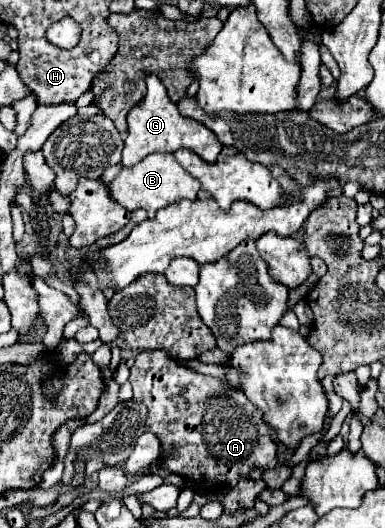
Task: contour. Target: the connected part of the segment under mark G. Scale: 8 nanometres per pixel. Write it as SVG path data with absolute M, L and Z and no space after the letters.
M156 74L146 76L146 96L128 112L128 134L124 140L124 152L122 152L122 166L132 166L138 160L142 160L148 154L154 152L176 152L178 148L188 148L196 152L206 162L216 162L222 144L210 132L204 124L198 124L196 120L190 120L178 112L178 106L170 102L164 84Z

